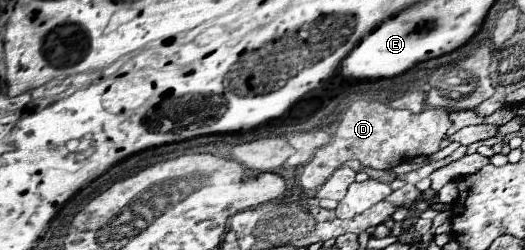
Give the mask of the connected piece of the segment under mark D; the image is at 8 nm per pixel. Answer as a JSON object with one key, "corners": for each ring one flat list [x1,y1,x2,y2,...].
{"corners":[[355,100,341,116,331,142,321,146,313,160,299,170,299,182,307,190,321,188,325,180,331,178,331,174,351,158,375,170,391,170,403,160,431,156,441,150,441,140,445,138,445,132,451,128,451,124,453,122,449,120,449,114,441,108,427,108,419,114,413,114,409,110,395,110,389,104,375,100]]}

